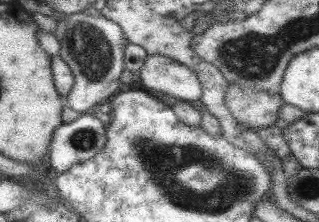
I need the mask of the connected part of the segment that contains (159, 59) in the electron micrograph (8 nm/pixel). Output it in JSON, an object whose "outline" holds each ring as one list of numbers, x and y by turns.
{"outline":[[148,55,139,70,147,91,161,91,180,101,198,105,202,85,198,77,187,67,165,55]]}

